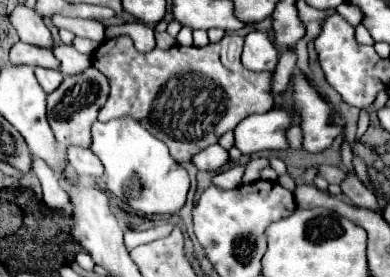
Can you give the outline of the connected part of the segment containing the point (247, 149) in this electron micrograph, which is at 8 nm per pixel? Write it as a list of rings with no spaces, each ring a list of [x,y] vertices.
[[[272,109],[262,115],[250,115],[242,119],[234,129],[234,147],[244,155],[252,155],[266,149],[286,149],[286,129],[292,117],[286,111]]]

